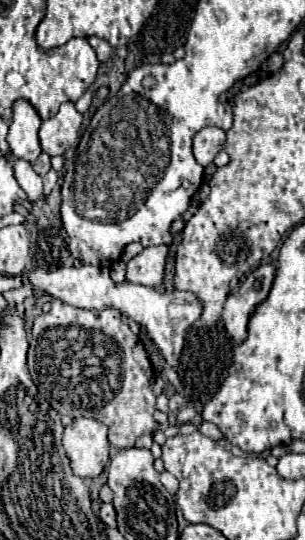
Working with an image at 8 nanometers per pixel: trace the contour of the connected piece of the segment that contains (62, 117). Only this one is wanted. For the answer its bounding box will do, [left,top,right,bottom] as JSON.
[40,101,82,155]

